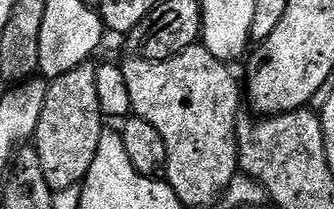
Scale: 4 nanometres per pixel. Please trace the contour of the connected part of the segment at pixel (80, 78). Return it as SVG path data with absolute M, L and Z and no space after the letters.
M96 63L75 66L75 70L56 77L48 85L35 133L35 147L43 178L54 193L62 192L64 188L76 188L84 181L91 170L91 162L95 160L95 150L99 148L103 131L101 120L103 113L97 98Z

